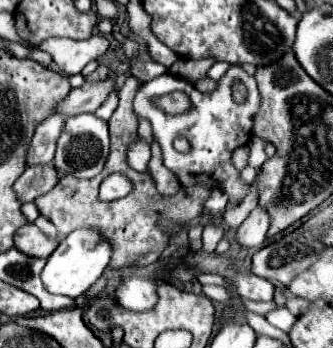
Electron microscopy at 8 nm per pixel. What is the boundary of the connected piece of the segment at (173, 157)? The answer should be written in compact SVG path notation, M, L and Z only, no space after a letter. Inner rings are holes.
M229 67L225 77L217 83L215 91L211 93L201 93L197 91L189 81L173 75L173 73L163 73L157 79L143 83L141 89L137 91L135 97L135 113L139 117L145 117L153 125L153 137L159 141L163 149L163 163L165 167L179 179L179 183L185 185L209 185L209 189L229 189L229 203L239 205L251 191L249 183L241 181L241 171L231 163L231 155L237 147L247 145L251 139L251 129L253 129L253 117L257 115L257 109L261 107L261 95L255 83L255 77L247 75L245 69L241 67ZM239 79L247 85L249 97L245 103L235 103L231 97L231 83ZM173 91L183 91L191 99L191 111L185 115L165 115L161 109L153 107L153 95L167 95ZM175 137L185 137L191 143L191 149L187 153L179 153L173 147Z

